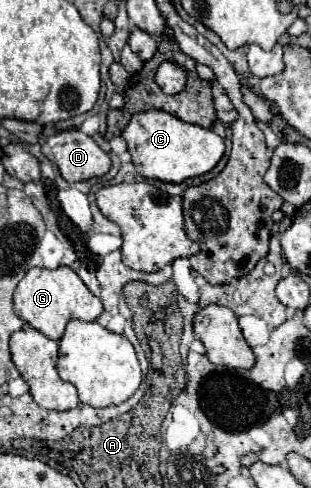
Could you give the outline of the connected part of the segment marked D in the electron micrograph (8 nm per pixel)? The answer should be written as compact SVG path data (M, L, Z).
M62 131L46 137L42 153L58 165L68 183L100 177L110 169L110 157L82 131Z

